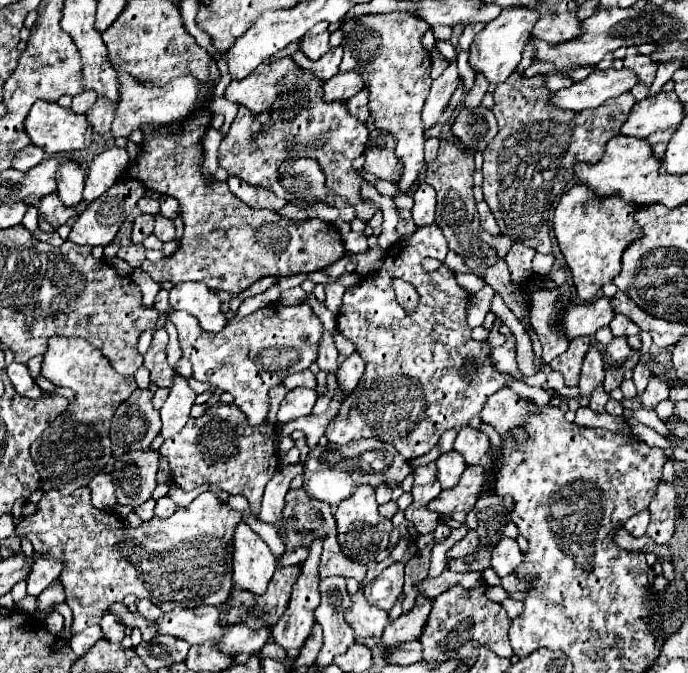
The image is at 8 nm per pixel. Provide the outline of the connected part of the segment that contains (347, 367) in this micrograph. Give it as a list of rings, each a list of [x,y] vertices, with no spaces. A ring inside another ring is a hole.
[[[354,352],[340,364],[336,374],[338,374],[340,392],[342,394],[350,394],[356,388],[358,380],[362,378],[362,374],[364,374],[364,360],[360,360],[360,354]]]

